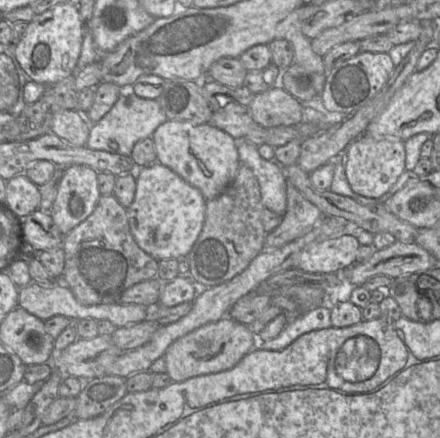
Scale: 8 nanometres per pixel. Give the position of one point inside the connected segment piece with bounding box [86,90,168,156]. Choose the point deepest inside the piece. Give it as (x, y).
(131, 119)

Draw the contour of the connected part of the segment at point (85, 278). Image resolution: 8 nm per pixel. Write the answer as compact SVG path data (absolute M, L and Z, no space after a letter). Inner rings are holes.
M111 194L101 195L93 212L63 237L63 282L83 305L120 303L122 293L131 286L157 278L158 261L135 242L123 207Z

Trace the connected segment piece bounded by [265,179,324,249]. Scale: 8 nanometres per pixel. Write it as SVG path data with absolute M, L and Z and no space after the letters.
M286 179L287 206L280 224L265 238L265 249L279 248L309 232L324 217L321 211L308 201Z

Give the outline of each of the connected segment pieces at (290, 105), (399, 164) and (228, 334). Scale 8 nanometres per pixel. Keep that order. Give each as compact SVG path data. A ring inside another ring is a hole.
M281 86L255 94L248 109L254 122L264 128L295 126L302 122L303 103Z
M362 135L348 145L344 154L347 182L352 191L366 198L379 198L387 193L405 170L404 141L373 139Z
M229 316L207 323L169 345L164 354L166 373L172 382L181 382L191 377L232 369L259 341L250 327Z

